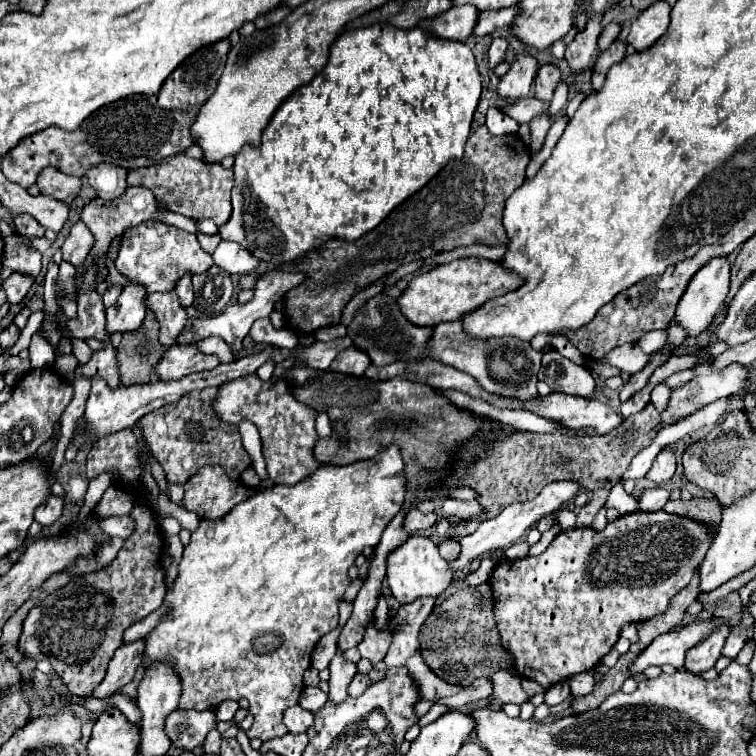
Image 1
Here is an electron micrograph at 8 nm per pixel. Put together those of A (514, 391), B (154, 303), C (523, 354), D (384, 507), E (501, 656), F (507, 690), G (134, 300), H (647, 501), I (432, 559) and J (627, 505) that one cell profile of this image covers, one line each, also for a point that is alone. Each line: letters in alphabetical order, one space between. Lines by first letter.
A C
B
D
E
F
G
H
I
J

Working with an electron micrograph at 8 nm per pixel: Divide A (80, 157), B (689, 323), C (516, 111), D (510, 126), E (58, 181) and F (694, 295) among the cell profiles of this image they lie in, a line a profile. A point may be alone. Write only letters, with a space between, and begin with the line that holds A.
A
B F
C
D
E

